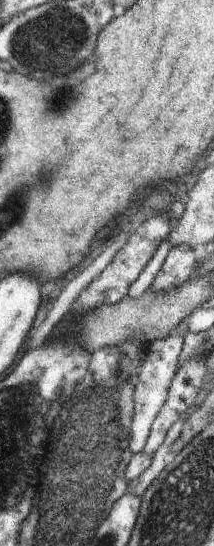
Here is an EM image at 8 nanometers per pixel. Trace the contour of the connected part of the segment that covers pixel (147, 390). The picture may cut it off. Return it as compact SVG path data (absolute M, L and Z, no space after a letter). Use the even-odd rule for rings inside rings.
M177 332L163 339L156 339L147 346L147 359L141 364L136 376L135 418L131 424L132 447L130 449L133 455L143 452L152 423L167 401L169 386L176 371L179 369L179 356L182 347L183 334L179 335Z

